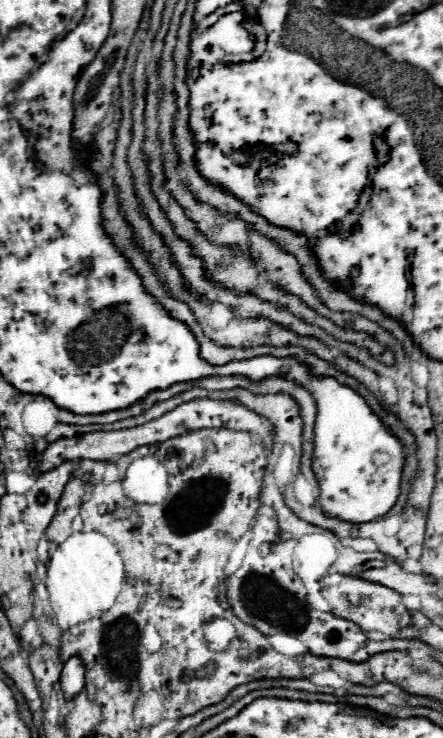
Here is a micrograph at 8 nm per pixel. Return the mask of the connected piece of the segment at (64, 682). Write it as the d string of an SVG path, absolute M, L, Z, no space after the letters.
M70 657L60 673L60 685L66 697L74 697L84 689L84 663L80 657Z

